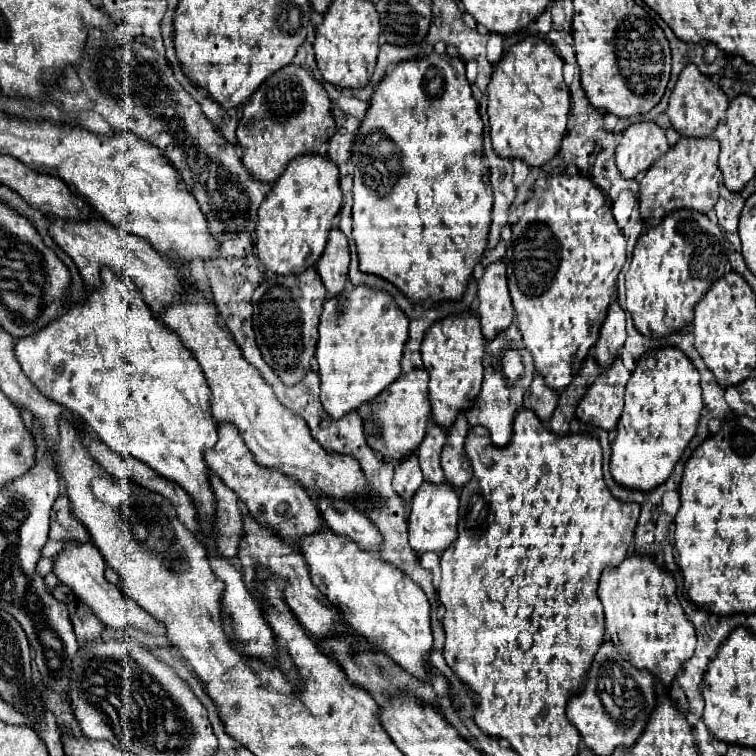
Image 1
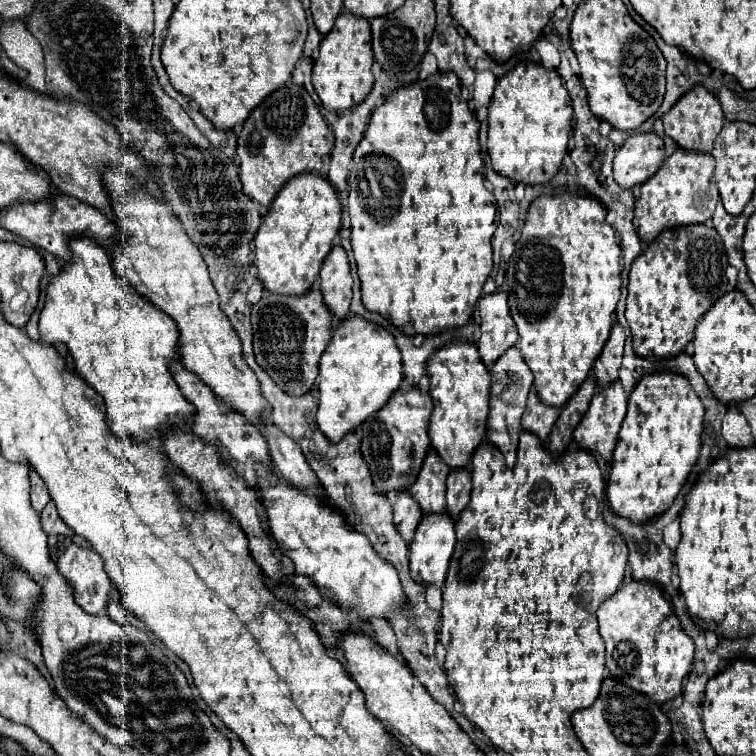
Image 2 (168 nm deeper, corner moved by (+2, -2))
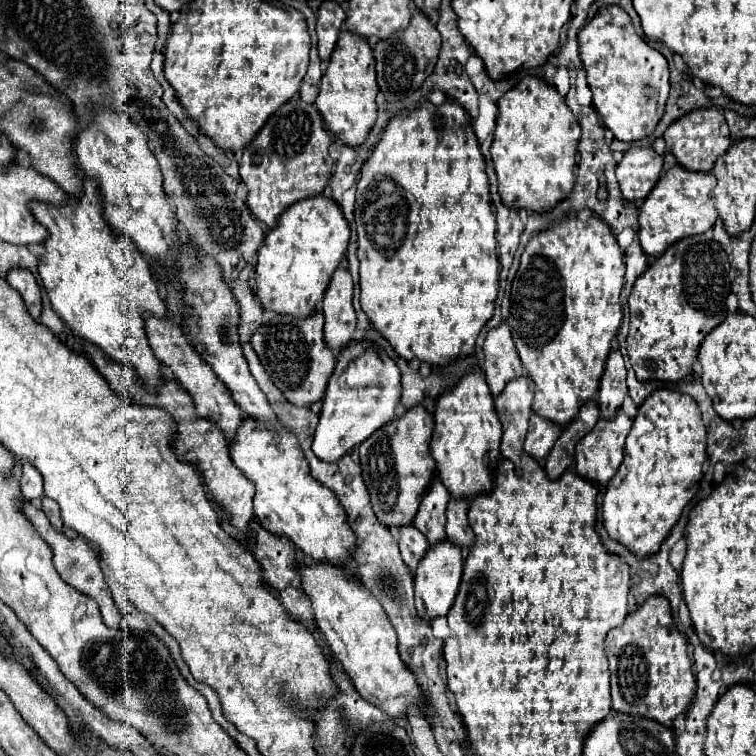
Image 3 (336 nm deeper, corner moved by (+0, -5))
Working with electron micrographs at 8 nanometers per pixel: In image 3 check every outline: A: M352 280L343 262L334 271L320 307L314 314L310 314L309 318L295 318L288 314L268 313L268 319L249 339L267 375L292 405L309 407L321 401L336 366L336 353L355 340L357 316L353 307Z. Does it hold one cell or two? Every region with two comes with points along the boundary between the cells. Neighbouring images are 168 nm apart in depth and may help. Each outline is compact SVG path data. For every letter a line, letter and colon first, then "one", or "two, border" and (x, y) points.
A: two, border (319, 308), (324, 318), (323, 340), (335, 353)

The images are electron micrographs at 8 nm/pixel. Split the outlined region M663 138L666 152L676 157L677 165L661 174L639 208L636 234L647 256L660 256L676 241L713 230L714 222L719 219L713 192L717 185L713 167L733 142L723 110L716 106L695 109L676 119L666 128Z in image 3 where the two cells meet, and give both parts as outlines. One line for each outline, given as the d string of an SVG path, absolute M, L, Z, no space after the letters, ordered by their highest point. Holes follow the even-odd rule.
M699 108L687 113L680 119L671 123L663 134L666 152L676 157L677 165L689 171L713 172L713 167L730 147L733 140L730 138L729 127L721 108Z
M680 165L663 172L639 208L636 234L644 254L660 256L676 241L713 230L714 222L719 219L713 192L716 185L713 172L689 171Z

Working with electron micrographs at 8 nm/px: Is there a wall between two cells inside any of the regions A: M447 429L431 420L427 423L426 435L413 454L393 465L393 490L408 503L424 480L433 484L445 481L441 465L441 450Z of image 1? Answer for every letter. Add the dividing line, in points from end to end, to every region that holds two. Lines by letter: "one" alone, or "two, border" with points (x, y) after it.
A: two, border (415, 452), (419, 466), (424, 479)

